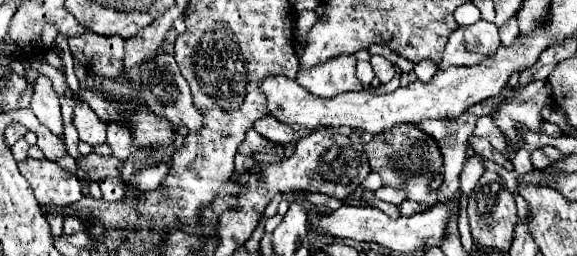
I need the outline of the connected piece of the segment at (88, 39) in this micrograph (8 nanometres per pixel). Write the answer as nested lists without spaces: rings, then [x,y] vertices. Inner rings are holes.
[[[86,31],[80,37],[68,39],[68,43],[74,59],[78,59],[88,71],[94,71],[100,77],[116,77],[122,71],[124,59],[122,37],[104,37]]]

